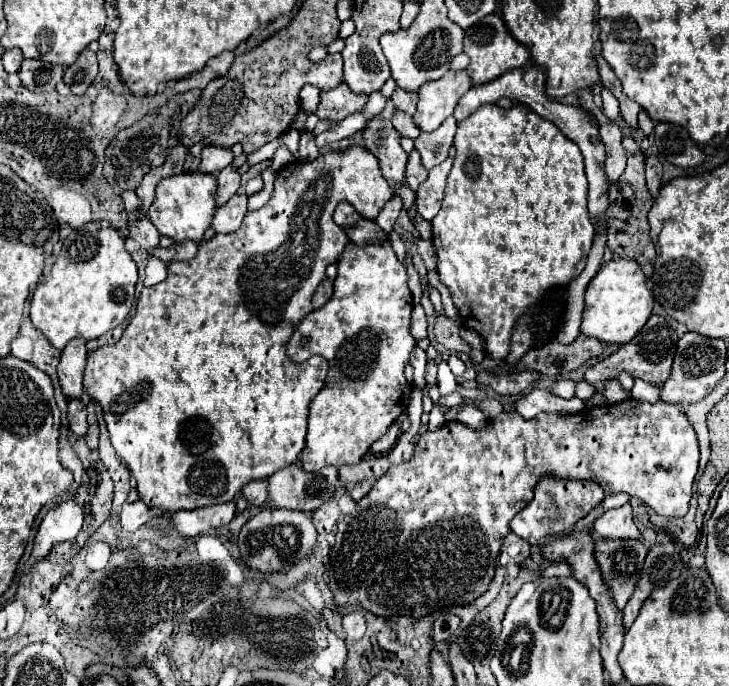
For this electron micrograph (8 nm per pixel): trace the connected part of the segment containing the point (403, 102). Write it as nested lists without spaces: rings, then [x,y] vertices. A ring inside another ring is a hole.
[[[396,88],[392,94],[392,102],[398,110],[406,112],[406,114],[414,114],[416,112],[416,102],[418,102],[418,94],[416,92],[406,92],[402,88]]]

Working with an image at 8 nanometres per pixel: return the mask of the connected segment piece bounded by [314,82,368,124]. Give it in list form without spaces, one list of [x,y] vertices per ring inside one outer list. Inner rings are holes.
[[[342,82],[334,90],[320,92],[320,104],[314,114],[320,120],[328,120],[330,124],[338,124],[346,116],[350,116],[354,112],[362,112],[366,102],[368,102],[368,94],[350,92],[348,84]]]

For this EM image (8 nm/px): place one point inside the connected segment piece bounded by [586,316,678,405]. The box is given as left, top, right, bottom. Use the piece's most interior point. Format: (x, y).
(649, 356)

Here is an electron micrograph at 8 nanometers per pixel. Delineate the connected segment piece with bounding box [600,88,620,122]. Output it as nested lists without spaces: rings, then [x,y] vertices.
[[[602,88],[602,100],[604,100],[604,114],[608,116],[608,120],[616,120],[620,116],[620,108],[618,108],[618,100],[608,92],[608,88]]]

